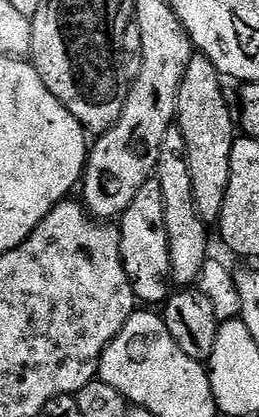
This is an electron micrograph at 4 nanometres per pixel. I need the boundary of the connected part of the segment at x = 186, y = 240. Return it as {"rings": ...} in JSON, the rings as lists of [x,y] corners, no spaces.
{"rings":[[[172,126],[161,141],[161,154],[157,158],[154,179],[161,182],[161,194],[165,202],[165,234],[169,234],[171,283],[175,286],[194,285],[209,259],[209,228],[197,214],[197,206],[193,202],[193,178],[189,178],[185,138],[181,138],[181,130],[177,126]]]}

